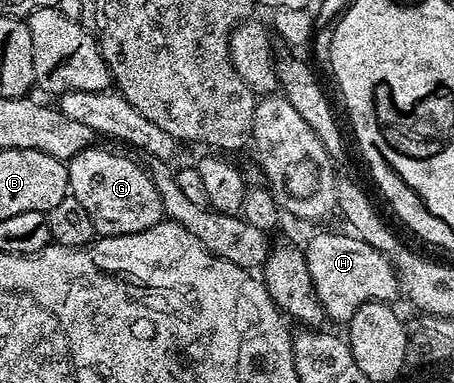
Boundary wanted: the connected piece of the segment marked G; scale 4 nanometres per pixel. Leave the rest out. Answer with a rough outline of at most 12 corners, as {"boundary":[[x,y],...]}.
{"boundary":[[126,154],[68,163],[69,193],[95,235],[163,221],[160,192]]}

